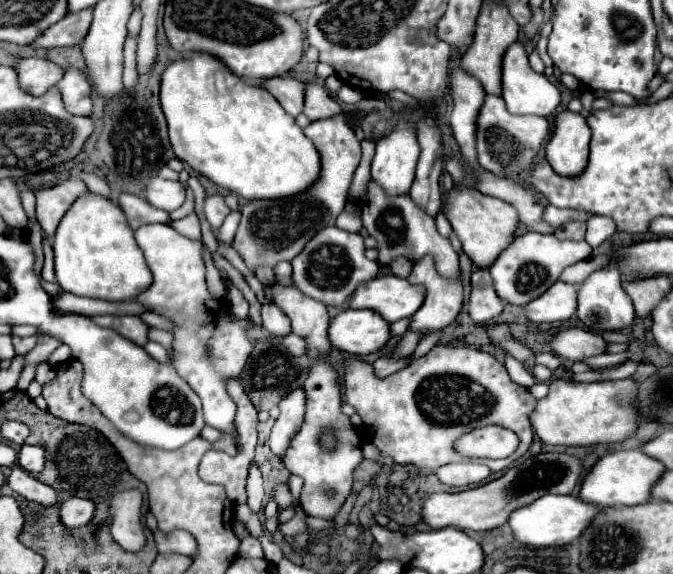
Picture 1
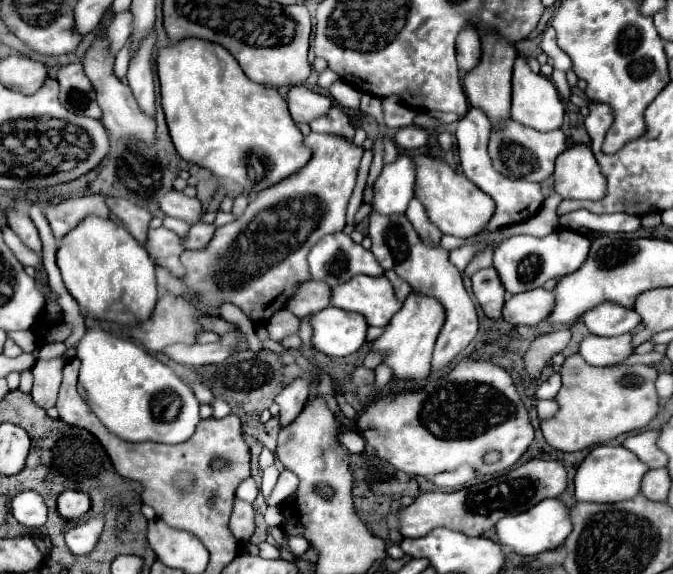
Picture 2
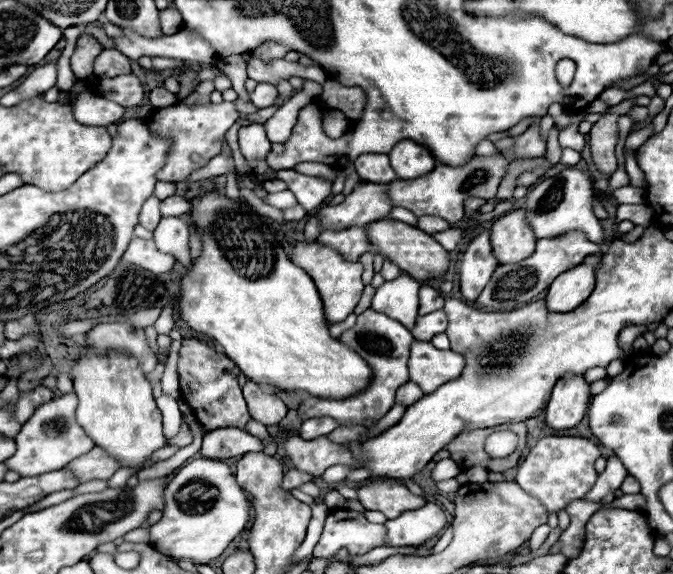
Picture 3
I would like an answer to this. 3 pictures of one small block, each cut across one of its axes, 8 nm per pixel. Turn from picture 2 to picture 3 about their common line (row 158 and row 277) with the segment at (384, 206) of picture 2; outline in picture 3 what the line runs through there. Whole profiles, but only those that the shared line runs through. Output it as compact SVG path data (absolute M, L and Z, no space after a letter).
M400 274L394 280L386 280L380 288L376 288L372 308L412 328L418 318L418 288L420 282L410 278L408 274Z

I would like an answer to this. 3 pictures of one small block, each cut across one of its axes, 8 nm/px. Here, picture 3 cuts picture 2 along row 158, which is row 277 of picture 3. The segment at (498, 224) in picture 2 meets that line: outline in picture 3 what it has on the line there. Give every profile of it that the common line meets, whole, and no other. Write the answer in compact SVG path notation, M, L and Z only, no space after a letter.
M490 228L478 234L466 248L460 264L460 292L466 300L476 300L488 278L500 266L490 246Z

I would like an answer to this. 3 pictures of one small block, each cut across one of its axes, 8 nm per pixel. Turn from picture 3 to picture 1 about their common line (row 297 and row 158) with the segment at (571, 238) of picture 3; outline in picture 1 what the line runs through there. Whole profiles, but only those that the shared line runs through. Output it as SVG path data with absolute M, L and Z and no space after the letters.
M486 96L478 118L478 160L480 166L496 176L522 176L532 170L532 164L542 146L552 136L552 124L540 116L514 116L506 110L500 96Z

